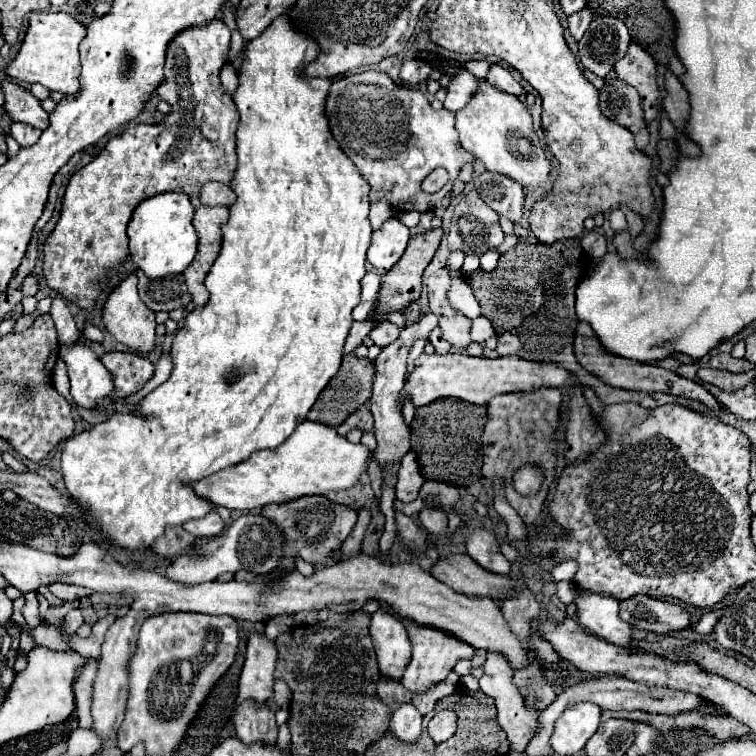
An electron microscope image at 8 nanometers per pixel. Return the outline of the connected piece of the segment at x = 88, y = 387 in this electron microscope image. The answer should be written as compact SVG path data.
M77 341L73 345L59 347L59 359L67 363L67 375L71 381L71 395L77 405L93 409L97 399L113 393L113 381L91 347Z

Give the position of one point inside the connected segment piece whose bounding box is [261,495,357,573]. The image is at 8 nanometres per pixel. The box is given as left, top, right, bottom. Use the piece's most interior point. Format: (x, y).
(314, 527)

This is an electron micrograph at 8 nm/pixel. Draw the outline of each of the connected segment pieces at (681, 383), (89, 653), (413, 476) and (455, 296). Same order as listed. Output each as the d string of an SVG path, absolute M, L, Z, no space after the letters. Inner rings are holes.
M579 321L577 327L575 327L575 357L577 361L581 363L583 369L587 369L589 373L597 375L601 381L605 381L607 385L611 387L621 387L621 389L635 389L635 391L645 391L645 393L655 393L655 391L661 391L661 393L671 393L671 395L685 395L689 399L695 399L695 401L701 401L703 405L707 405L709 409L719 409L721 405L717 403L717 399L701 385L697 385L695 381L691 379L685 379L673 371L667 371L663 367L657 367L657 365L641 365L637 361L627 361L623 357L615 357L615 355L609 355L603 351L599 339L595 337L593 329Z
M105 615L101 617L95 625L93 625L93 631L87 639L81 639L79 635L69 635L69 647L77 653L81 653L83 657L93 657L93 659L99 659L101 657L101 645L103 645L103 639L105 639L105 631L109 629L109 625L115 621L113 615Z
M409 451L403 461L401 461L401 467L399 467L399 481L395 485L395 493L397 493L397 499L407 503L407 501L413 501L417 495L419 495L419 489L421 485L425 483L419 467L417 467L417 461L415 461L415 453Z
M451 271L451 291L449 291L449 301L455 309L459 309L463 315L469 319L479 317L479 303L469 287L465 287L463 277L459 271Z

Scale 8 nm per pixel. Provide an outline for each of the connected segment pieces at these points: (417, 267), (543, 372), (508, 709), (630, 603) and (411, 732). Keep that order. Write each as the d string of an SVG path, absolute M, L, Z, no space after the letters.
M433 229L433 231L427 231L427 233L413 235L409 239L409 245L407 245L403 257L399 259L399 263L395 263L395 267L391 267L391 271L387 271L381 277L381 291L377 295L377 305L375 305L373 315L371 315L375 323L385 321L389 313L403 311L411 301L419 299L419 295L421 295L421 275L423 275L425 267L431 263L433 255L435 255L435 251L439 247L441 237L443 237L443 229Z
M421 353L415 359L415 369L409 375L405 387L399 393L399 403L403 407L403 403L409 399L413 403L413 407L423 407L439 397L455 397L455 399L463 399L467 403L473 405L485 405L489 403L491 397L495 395L503 395L503 393L511 393L511 391L531 391L531 389L539 389L539 387L563 387L569 379L573 379L573 375L561 367L555 365L537 365L533 361L525 361L517 355L511 357L497 357L497 359L485 359L485 357L471 357L467 353L447 353L447 355L427 355Z
M487 653L485 661L485 675L481 677L481 691L489 697L495 699L497 715L499 715L499 725L509 737L509 749L511 751L525 751L527 743L533 739L535 731L539 729L539 711L527 707L525 697L519 693L519 689L513 685L513 671L507 667L507 661L501 655L491 655Z
M635 595L619 601L619 617L629 625L651 633L681 631L693 623L691 615L681 607L647 595Z
M405 703L393 713L389 731L405 743L415 743L421 737L421 721L423 721L421 713L411 703L409 705Z

